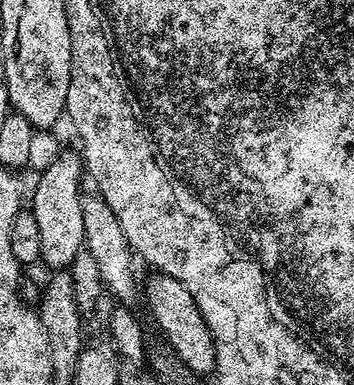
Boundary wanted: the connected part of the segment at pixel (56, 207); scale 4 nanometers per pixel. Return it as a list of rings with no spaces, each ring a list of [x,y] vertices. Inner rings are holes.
[[[62,150],[57,161],[53,161],[49,168],[38,174],[37,185],[33,193],[33,203],[30,202],[30,210],[33,211],[37,219],[37,225],[40,226],[41,236],[41,261],[43,265],[47,265],[50,270],[64,270],[70,268],[70,265],[76,257],[77,253],[84,248],[85,231],[83,225],[83,192],[79,187],[79,179],[83,176],[83,165],[80,156],[75,152]]]

